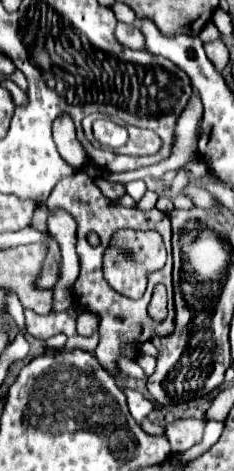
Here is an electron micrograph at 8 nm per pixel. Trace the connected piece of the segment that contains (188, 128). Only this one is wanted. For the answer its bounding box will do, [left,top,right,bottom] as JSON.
[102,92,202,184]

